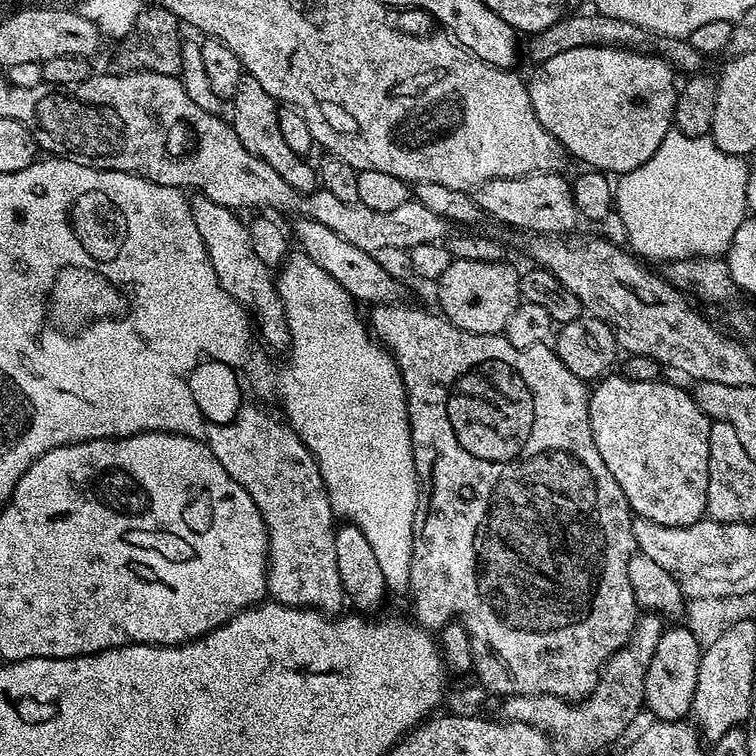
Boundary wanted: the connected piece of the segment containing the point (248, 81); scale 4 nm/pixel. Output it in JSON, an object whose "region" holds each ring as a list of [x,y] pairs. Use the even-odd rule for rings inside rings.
{"region":[[[244,75],[230,101],[230,112],[232,108],[230,123],[234,134],[238,134],[238,142],[242,142],[242,146],[246,146],[250,154],[262,158],[266,166],[274,166],[274,170],[278,170],[278,174],[282,174],[282,178],[286,178],[286,182],[290,182],[290,186],[294,186],[296,192],[301,194],[315,192],[318,188],[317,169],[313,165],[311,168],[307,164],[309,161],[294,150],[290,150],[290,145],[282,139],[277,107],[278,101],[270,94],[266,94],[266,89],[263,88],[262,82],[258,82],[258,78]]]}

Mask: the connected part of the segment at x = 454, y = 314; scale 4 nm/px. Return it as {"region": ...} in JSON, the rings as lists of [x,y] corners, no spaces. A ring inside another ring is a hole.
{"region":[[[453,259],[446,274],[442,274],[435,285],[436,296],[440,299],[439,311],[444,319],[454,326],[474,334],[495,336],[503,333],[510,314],[522,303],[520,298],[521,273],[515,272],[508,262],[476,262]]]}

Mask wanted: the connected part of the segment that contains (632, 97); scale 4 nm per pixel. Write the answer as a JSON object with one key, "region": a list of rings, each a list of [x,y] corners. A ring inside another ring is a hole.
{"region":[[[586,46],[585,48],[575,48],[574,50],[566,50],[566,54],[557,54],[554,58],[543,61],[539,65],[540,68],[533,74],[532,80],[527,81],[528,93],[530,94],[530,102],[534,114],[538,118],[538,122],[542,122],[542,126],[550,134],[554,134],[554,138],[560,143],[561,148],[569,157],[577,156],[581,160],[581,165],[587,166],[589,169],[602,172],[605,174],[623,174],[628,171],[636,170],[638,167],[646,163],[650,158],[654,157],[655,151],[662,144],[662,140],[666,138],[666,134],[674,128],[674,117],[676,114],[676,93],[678,91],[678,73],[668,61],[662,57],[649,54],[646,52],[631,52],[629,48],[599,48],[598,46]]]}

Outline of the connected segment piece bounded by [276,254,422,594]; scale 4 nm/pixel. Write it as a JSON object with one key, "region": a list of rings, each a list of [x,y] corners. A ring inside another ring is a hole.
{"region":[[[303,254],[289,255],[286,263],[279,269],[276,289],[280,292],[280,298],[284,302],[284,320],[288,324],[288,338],[290,351],[287,353],[287,364],[280,376],[278,387],[283,392],[283,409],[288,425],[302,438],[302,442],[312,451],[316,459],[316,465],[320,467],[320,473],[324,479],[324,485],[328,487],[328,501],[333,513],[345,521],[357,524],[366,534],[370,546],[374,546],[374,554],[378,554],[378,566],[382,566],[382,574],[389,589],[394,593],[408,592],[408,579],[410,578],[410,558],[412,557],[412,527],[416,521],[416,513],[422,503],[422,489],[416,479],[416,467],[414,466],[414,454],[412,453],[412,431],[408,425],[408,401],[404,391],[404,376],[400,373],[400,367],[391,351],[383,347],[375,335],[370,331],[369,325],[360,317],[357,301],[352,295],[338,284],[318,262]]]}

